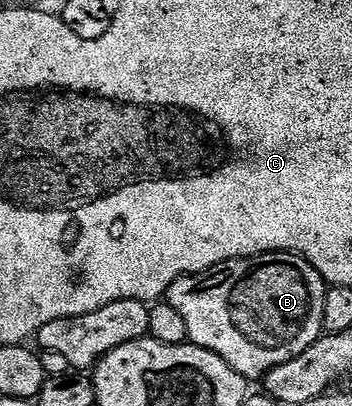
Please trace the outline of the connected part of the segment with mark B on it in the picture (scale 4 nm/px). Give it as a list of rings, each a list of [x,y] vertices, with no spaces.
[[[267,251],[265,255],[253,255],[247,259],[229,259],[212,269],[201,271],[195,275],[182,275],[169,287],[164,299],[165,302],[172,305],[172,309],[176,309],[176,313],[180,313],[180,317],[184,317],[184,321],[188,325],[189,342],[195,343],[197,347],[203,347],[212,353],[216,353],[243,379],[253,381],[253,379],[261,380],[276,365],[284,365],[288,361],[292,361],[292,357],[300,357],[300,353],[304,353],[304,349],[308,349],[314,342],[322,338],[324,334],[322,326],[324,321],[324,297],[327,290],[328,284],[326,280],[307,259],[288,251]]]

